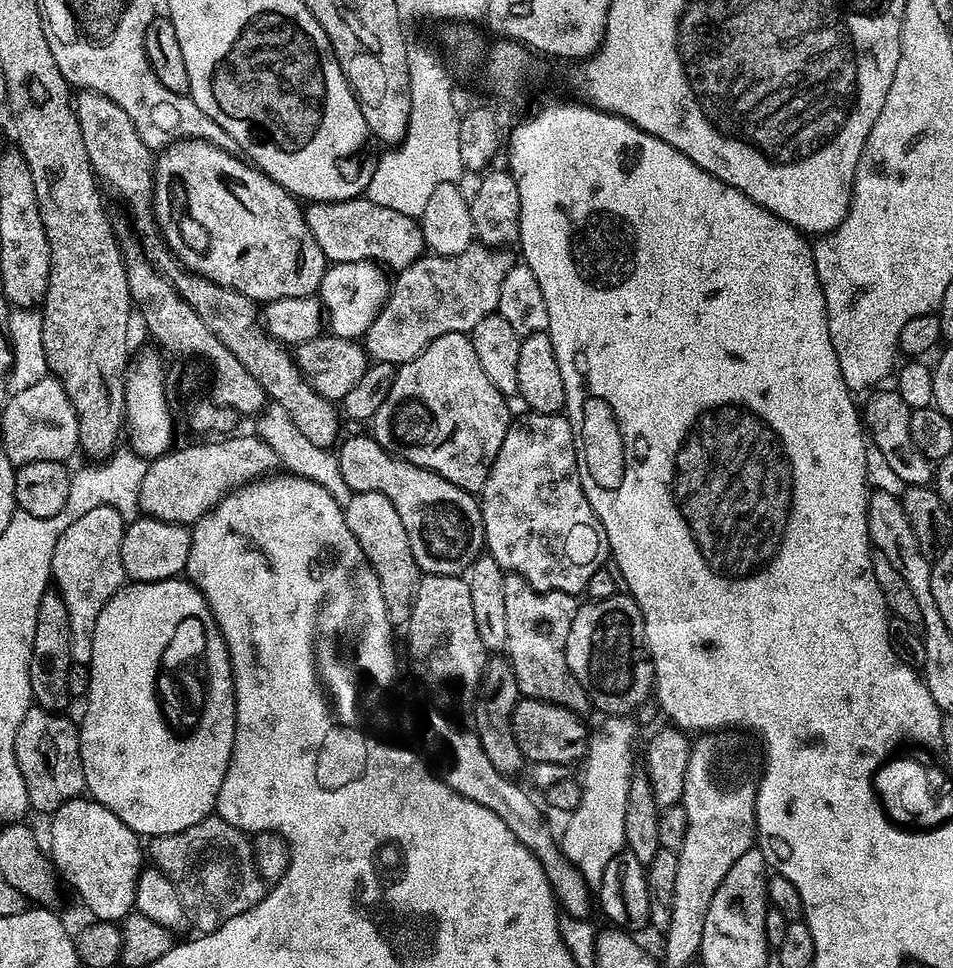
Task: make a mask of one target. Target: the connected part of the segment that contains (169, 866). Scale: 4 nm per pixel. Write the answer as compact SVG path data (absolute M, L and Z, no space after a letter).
M207 816L194 826L186 826L186 830L178 830L178 834L151 837L149 844L146 852L152 855L151 863L174 886L197 933L213 932L262 902L266 885L252 854L251 839L220 816Z

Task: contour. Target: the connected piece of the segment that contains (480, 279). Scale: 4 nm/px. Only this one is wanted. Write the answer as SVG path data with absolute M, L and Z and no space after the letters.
M473 246L462 250L462 254L457 256L425 254L408 268L399 269L395 273L396 280L394 276L391 281L384 305L362 337L364 351L373 361L399 366L422 354L422 350L426 350L434 338L442 338L442 334L471 334L484 316L493 315L497 311L503 279L514 263L514 257L508 252L511 251Z

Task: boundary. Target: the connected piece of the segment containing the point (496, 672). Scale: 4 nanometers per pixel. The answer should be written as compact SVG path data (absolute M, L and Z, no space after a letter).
M489 655L488 665L484 667L484 678L480 682L478 695L475 697L476 737L482 742L482 750L486 750L486 758L490 758L490 766L505 774L516 774L520 767L526 764L522 750L518 750L518 742L514 738L514 710L521 700L520 687L512 669L512 663L507 655Z

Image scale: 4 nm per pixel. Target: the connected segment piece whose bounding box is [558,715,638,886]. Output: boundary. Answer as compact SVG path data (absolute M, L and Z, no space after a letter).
M605 715L597 728L593 727L588 739L586 759L583 761L582 802L567 817L564 833L558 836L558 843L573 868L590 886L602 882L610 858L625 851L624 835L627 814L627 798L634 777L632 751L636 748L638 725L631 715Z

